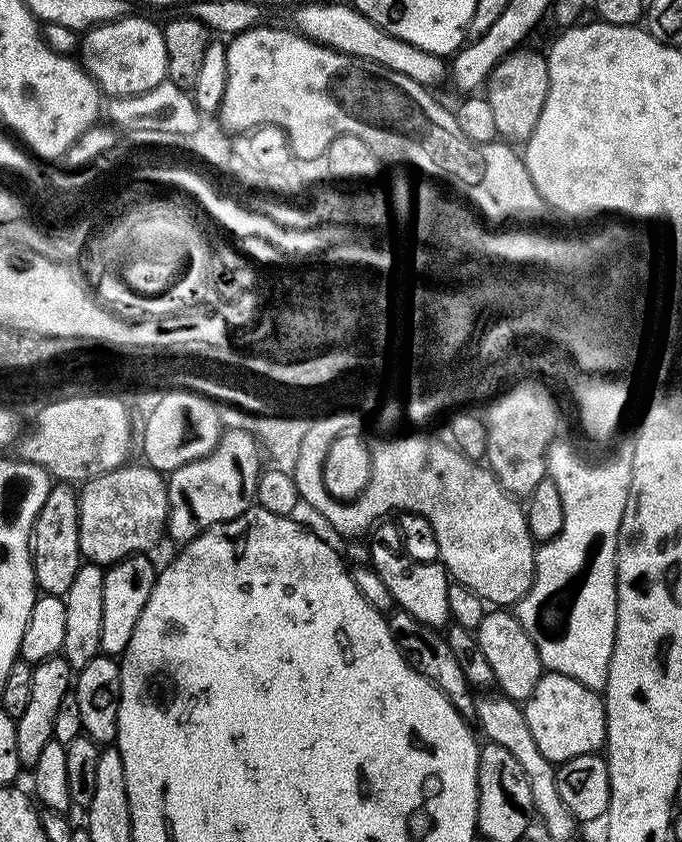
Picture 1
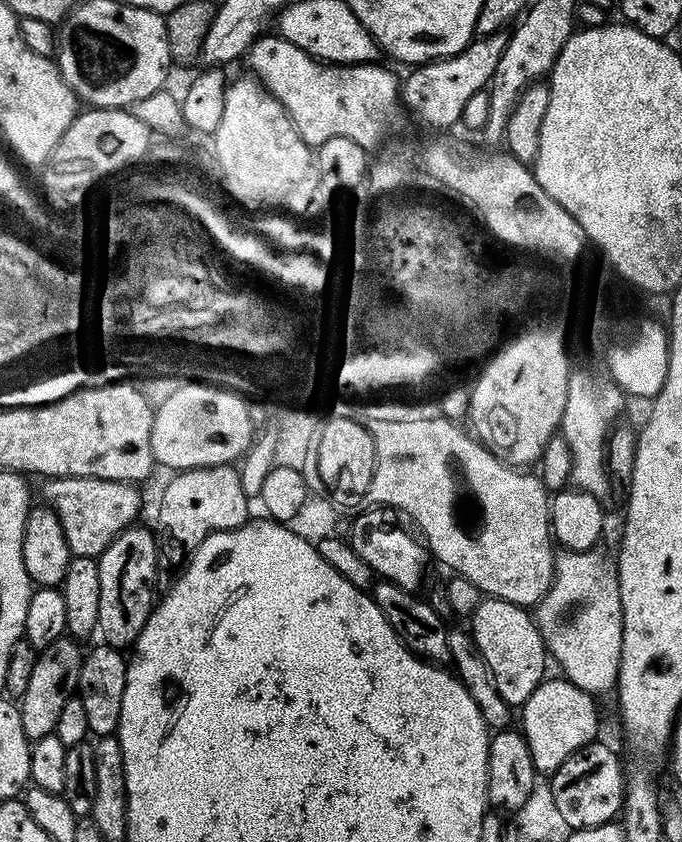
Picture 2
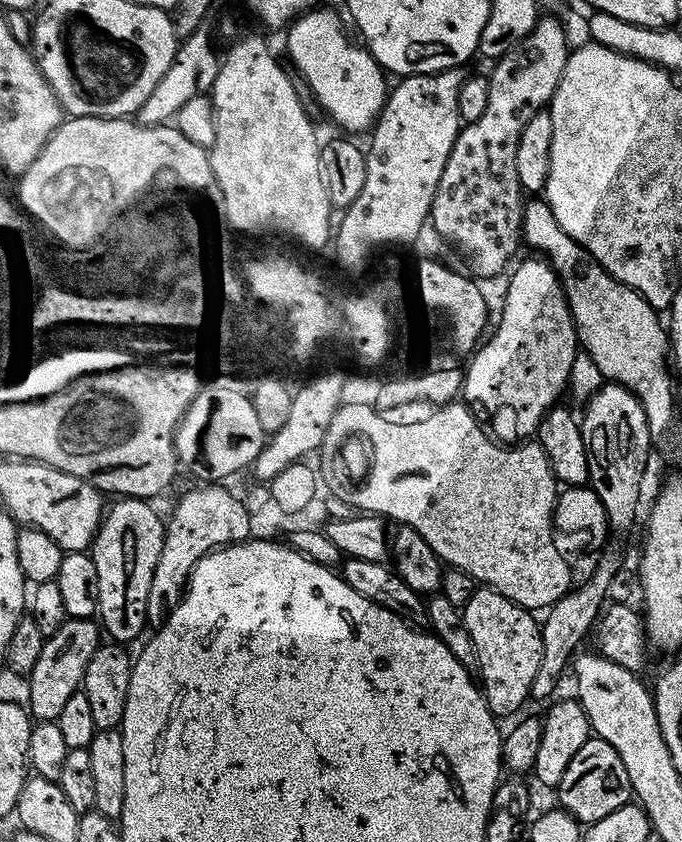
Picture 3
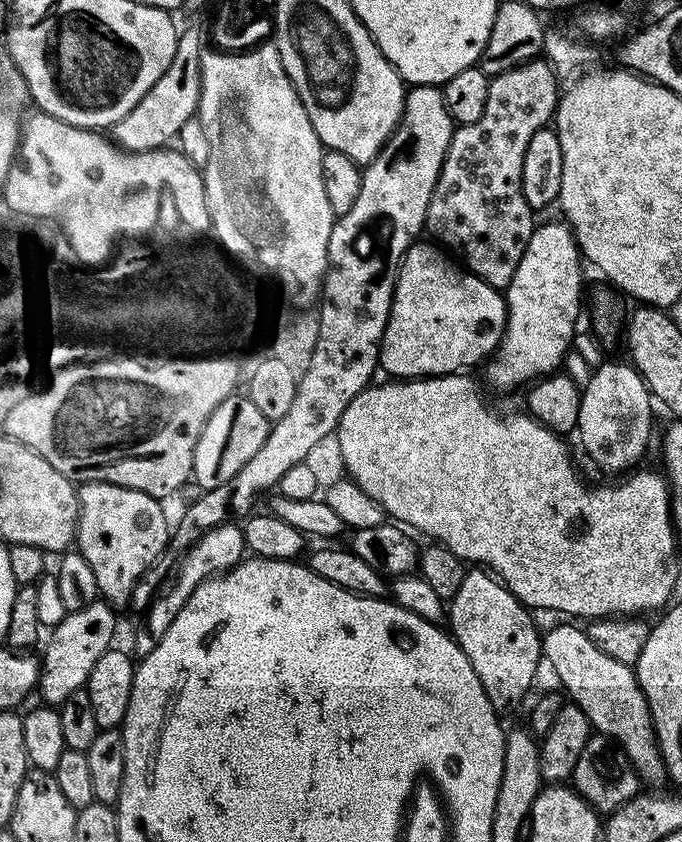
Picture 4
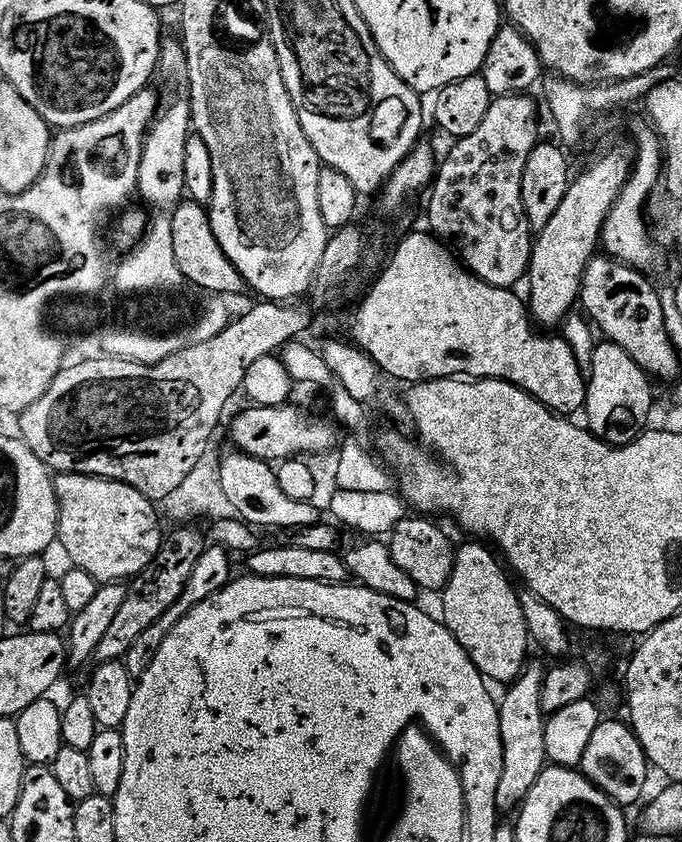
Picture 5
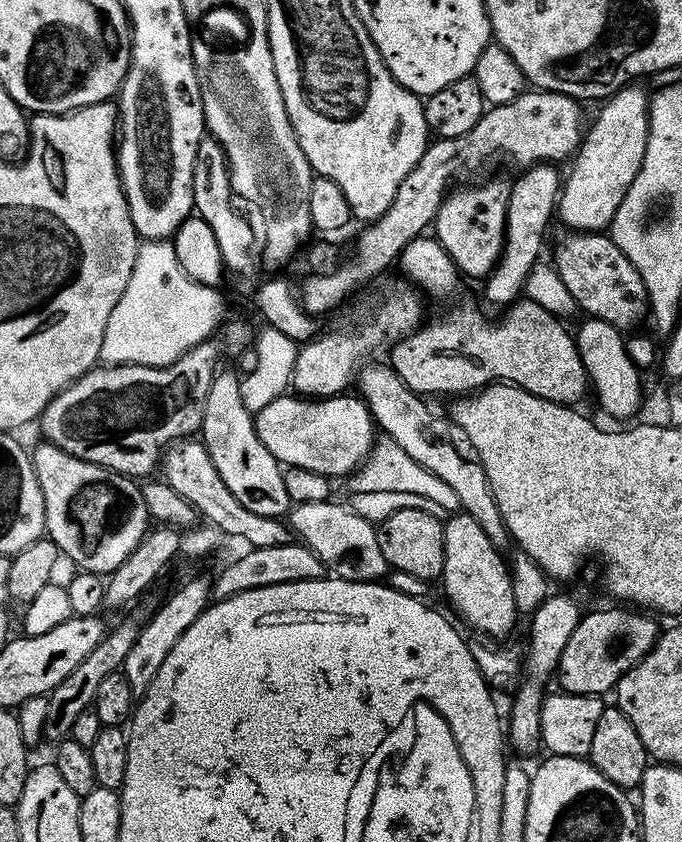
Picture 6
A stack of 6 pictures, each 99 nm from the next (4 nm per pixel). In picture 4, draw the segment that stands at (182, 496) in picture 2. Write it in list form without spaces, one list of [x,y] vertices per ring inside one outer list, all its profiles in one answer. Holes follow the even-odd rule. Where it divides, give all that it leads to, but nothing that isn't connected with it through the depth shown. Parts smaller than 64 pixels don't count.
[[[239,523],[219,524],[210,528],[206,534],[202,534],[202,538],[198,538],[198,542],[194,542],[192,549],[182,557],[170,583],[157,595],[152,602],[152,607],[148,609],[146,619],[148,619],[149,637],[137,638],[135,655],[143,658],[146,654],[150,654],[154,642],[160,640],[162,634],[166,634],[166,630],[170,630],[170,626],[174,626],[174,618],[178,618],[178,613],[182,611],[182,606],[186,606],[190,594],[194,594],[194,590],[198,590],[198,586],[202,586],[202,582],[211,580],[212,577],[218,576],[222,572],[229,572],[233,566],[245,559],[245,556],[243,530]]]

